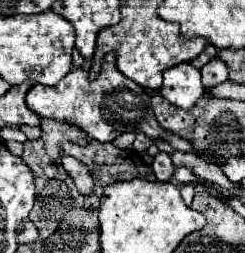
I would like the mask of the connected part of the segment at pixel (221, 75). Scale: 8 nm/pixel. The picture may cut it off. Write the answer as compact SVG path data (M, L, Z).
M212 59L200 71L202 71L202 85L206 89L212 89L212 87L216 87L216 85L220 85L220 83L224 83L228 79L226 63L222 63L220 59Z

